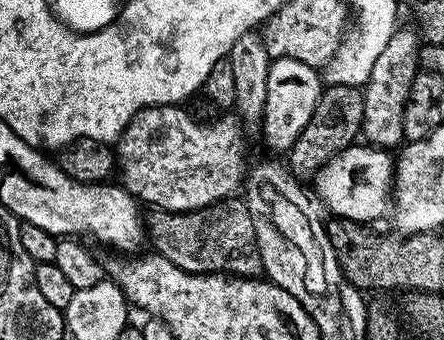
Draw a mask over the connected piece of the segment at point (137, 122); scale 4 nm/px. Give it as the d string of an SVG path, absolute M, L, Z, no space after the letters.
M169 105L166 107L147 107L145 111L139 111L135 117L128 123L128 128L120 134L118 142L115 144L114 150L118 156L118 179L124 190L130 192L138 201L151 205L153 208L161 211L197 211L200 207L205 207L211 203L217 203L223 199L233 198L241 190L242 184L245 182L246 164L244 165L244 145L246 138L241 127L241 122L235 114L228 113L225 119L216 119L209 127L199 127L190 116L184 112L185 108L180 105Z

